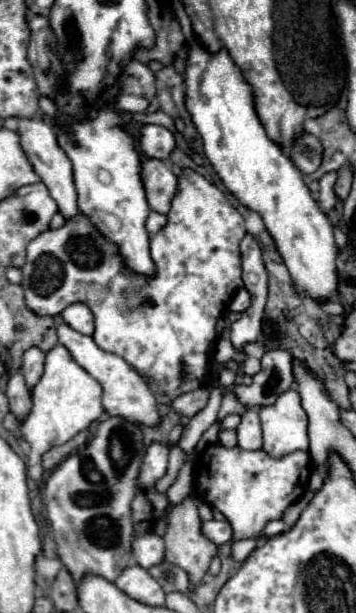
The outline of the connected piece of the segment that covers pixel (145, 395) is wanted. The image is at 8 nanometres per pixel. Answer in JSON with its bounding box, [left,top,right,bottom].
[52,315,160,427]

